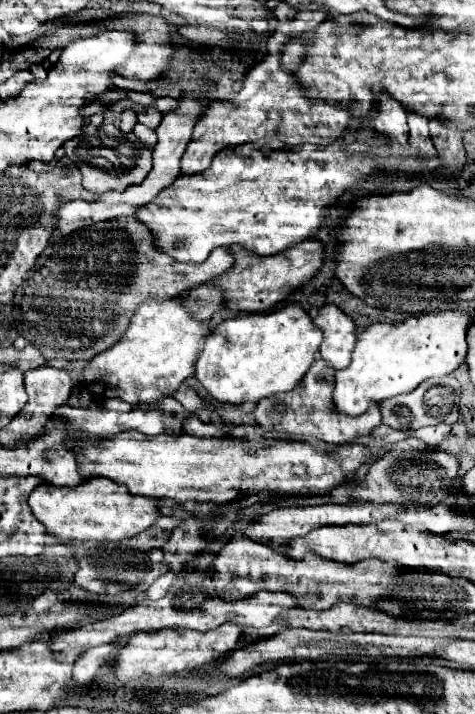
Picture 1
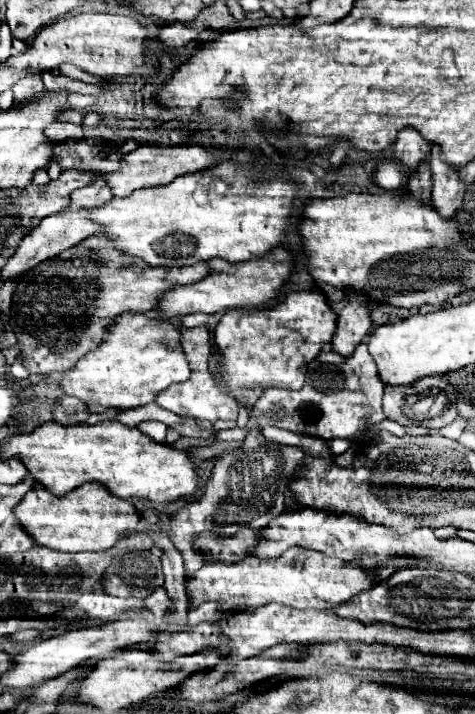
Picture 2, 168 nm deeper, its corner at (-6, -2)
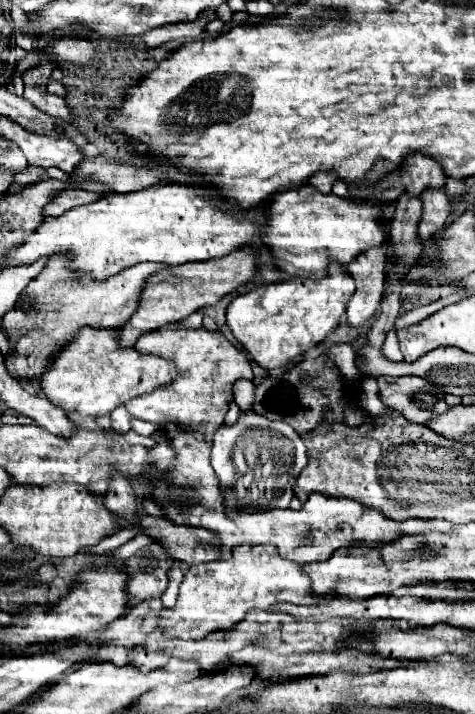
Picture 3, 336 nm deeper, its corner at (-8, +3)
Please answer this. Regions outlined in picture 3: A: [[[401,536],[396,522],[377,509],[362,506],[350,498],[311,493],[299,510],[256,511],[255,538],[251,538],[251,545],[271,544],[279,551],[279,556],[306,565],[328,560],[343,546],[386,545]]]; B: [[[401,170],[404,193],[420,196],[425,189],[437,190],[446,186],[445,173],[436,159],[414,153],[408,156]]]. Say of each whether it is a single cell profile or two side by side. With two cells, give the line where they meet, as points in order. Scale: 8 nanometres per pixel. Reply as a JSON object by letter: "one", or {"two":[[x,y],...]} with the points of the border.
{"A":"one","B":"one"}

